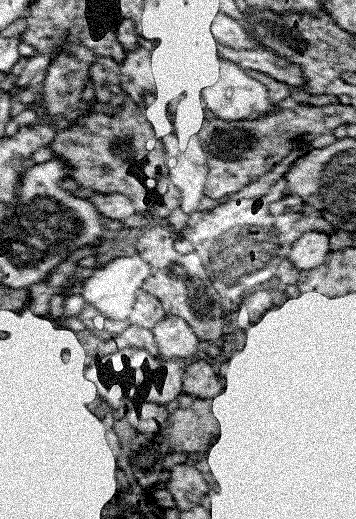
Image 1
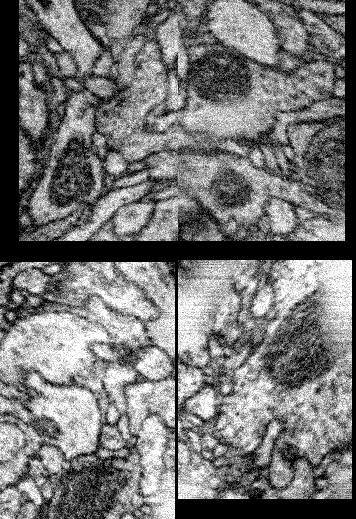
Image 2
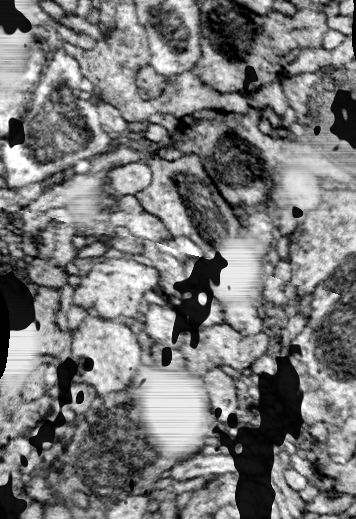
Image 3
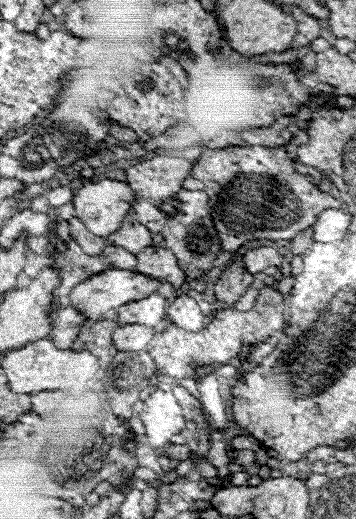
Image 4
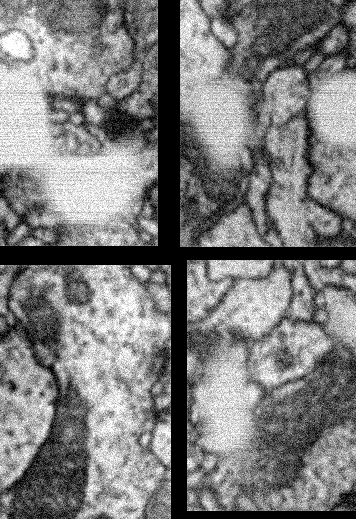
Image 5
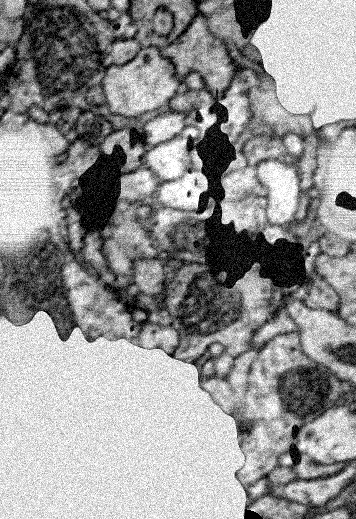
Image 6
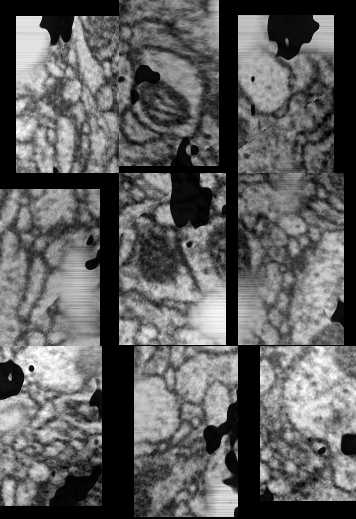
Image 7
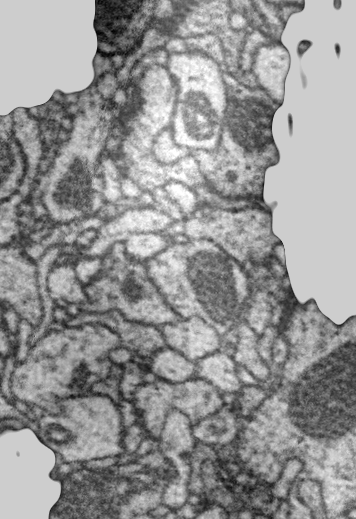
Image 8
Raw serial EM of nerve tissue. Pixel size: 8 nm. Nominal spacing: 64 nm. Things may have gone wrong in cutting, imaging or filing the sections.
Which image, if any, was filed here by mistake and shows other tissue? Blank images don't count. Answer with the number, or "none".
5

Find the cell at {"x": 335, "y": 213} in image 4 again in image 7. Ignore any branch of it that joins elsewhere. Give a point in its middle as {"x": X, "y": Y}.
{"x": 296, "y": 227}

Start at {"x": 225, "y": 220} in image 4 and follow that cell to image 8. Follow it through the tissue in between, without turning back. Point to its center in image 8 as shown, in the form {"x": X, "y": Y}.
{"x": 245, "y": 234}

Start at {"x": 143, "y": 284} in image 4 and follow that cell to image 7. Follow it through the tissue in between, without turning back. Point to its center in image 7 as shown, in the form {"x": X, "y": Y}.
{"x": 73, "y": 347}

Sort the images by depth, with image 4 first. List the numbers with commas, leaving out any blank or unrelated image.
4, 1, 6, 3, 2, 8, 7

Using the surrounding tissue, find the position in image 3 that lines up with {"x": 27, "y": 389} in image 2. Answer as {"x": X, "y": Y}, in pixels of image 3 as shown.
{"x": 77, "y": 333}

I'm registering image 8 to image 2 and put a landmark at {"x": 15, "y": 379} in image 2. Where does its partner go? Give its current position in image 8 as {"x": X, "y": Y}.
{"x": 34, "y": 389}

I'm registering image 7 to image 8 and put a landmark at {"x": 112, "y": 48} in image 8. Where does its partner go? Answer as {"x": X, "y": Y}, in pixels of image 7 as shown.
{"x": 105, "y": 60}

